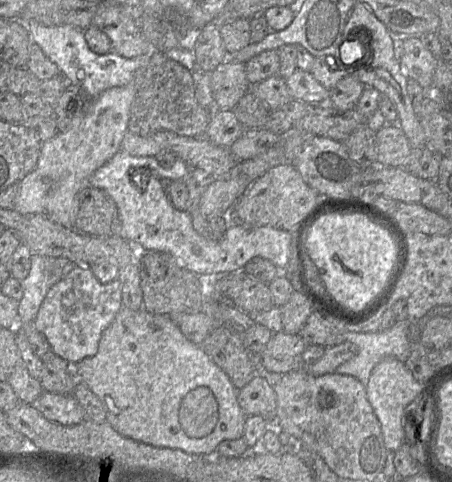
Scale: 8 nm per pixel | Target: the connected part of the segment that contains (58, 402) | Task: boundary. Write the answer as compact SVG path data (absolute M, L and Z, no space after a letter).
M44 391L32 406L47 420L63 426L77 425L86 419L84 409L73 394Z

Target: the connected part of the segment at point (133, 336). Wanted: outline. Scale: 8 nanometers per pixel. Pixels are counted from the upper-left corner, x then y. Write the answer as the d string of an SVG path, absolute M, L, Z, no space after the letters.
M122 307L103 331L97 353L74 365L73 372L101 401L106 422L124 437L198 456L214 456L222 441L244 437L247 415L238 403L238 390L229 376L200 345L189 341L169 316L149 313L143 307L137 311Z

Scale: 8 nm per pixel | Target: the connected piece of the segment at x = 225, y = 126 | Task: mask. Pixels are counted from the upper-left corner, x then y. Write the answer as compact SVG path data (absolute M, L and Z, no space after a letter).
M212 109L205 137L214 145L229 148L245 132L232 110Z

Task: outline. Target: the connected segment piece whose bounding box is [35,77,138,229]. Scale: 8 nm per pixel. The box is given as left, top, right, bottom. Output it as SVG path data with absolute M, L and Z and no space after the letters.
M136 77L122 87L110 88L98 95L83 118L75 118L66 130L43 142L37 169L50 180L45 198L45 213L54 222L74 229L79 211L79 194L89 185L91 175L121 150L128 131L130 109L138 91Z

